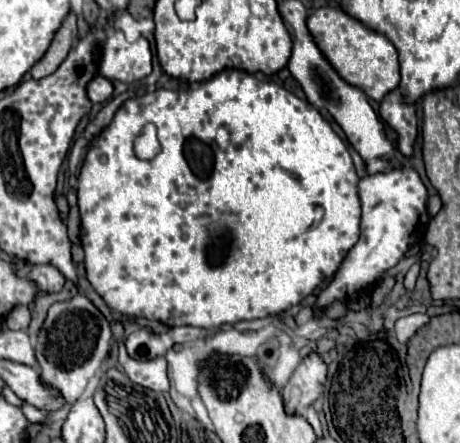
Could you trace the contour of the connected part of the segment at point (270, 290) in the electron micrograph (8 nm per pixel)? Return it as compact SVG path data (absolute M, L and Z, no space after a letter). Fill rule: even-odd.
M226 69L212 79L190 87L188 91L154 91L138 99L128 99L114 115L112 123L92 141L86 161L78 179L78 207L82 219L82 247L86 253L84 265L86 275L96 293L106 301L106 305L126 317L146 317L160 321L168 327L192 325L192 327L220 327L224 323L264 319L268 315L278 315L298 305L304 297L312 295L314 289L328 277L336 273L346 253L356 245L360 231L360 201L358 201L358 179L354 171L352 157L342 143L342 139L332 131L328 121L308 103L298 99L284 87L260 81L250 73L238 69ZM154 123L158 129L160 151L154 159L140 159L134 153L134 143L146 125ZM314 209L324 209L324 227L314 227Z

